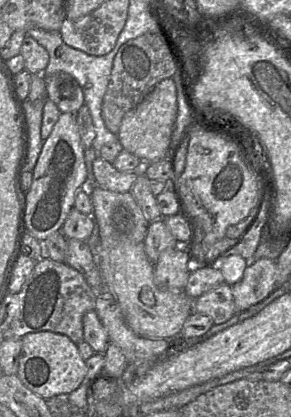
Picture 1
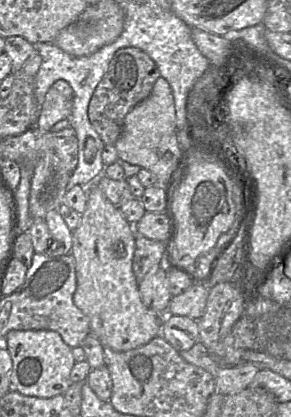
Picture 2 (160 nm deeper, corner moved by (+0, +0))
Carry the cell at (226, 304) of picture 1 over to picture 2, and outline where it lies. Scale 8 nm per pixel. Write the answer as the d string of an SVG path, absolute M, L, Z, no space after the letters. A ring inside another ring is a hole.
M208 279L206 282L194 282L183 293L172 297L168 313L198 320L204 315L208 295Z

